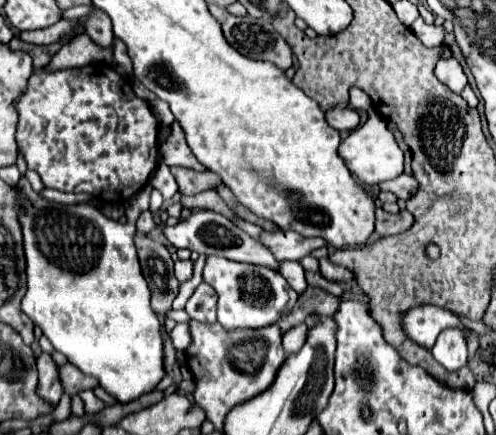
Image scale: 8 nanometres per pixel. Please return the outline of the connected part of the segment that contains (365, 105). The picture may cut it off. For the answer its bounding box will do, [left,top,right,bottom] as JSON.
[350,88,372,110]

